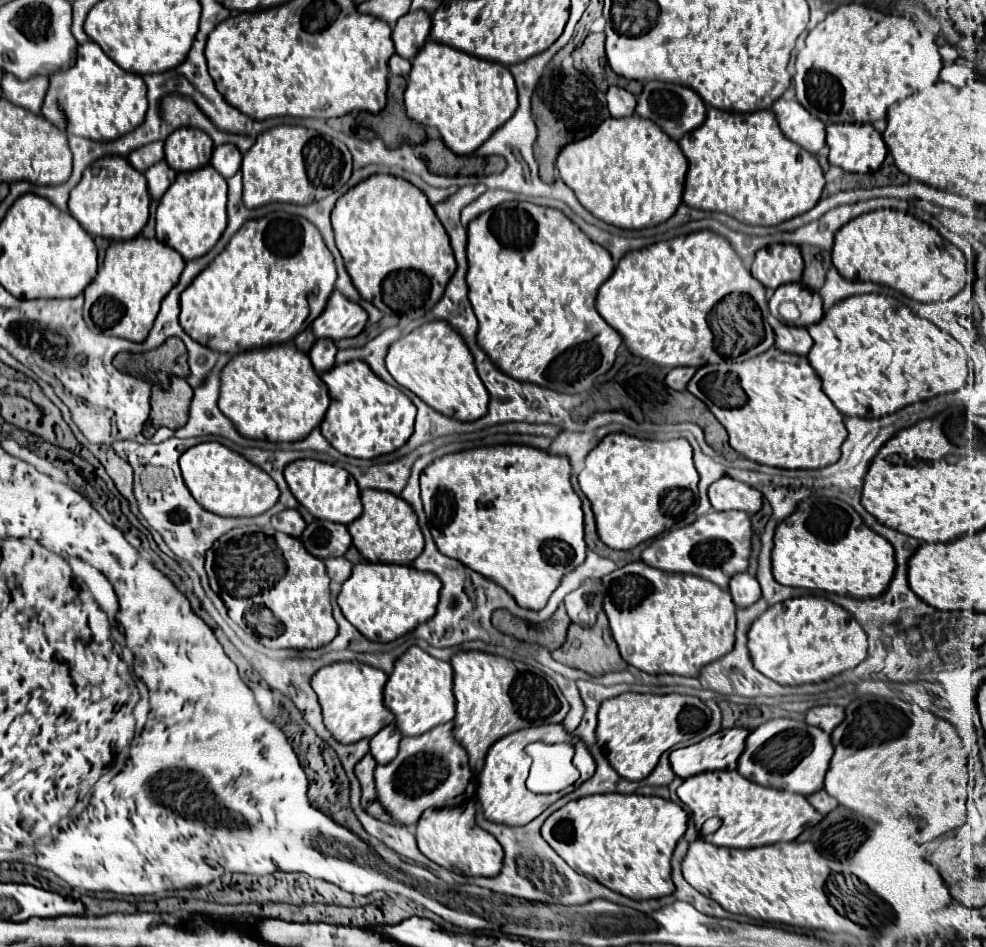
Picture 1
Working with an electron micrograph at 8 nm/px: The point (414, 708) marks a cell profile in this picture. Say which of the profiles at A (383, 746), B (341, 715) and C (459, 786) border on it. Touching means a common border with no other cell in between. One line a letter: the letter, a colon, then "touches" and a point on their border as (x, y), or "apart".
A: touches (398, 728)
B: touches (384, 702)
C: touches (428, 730)

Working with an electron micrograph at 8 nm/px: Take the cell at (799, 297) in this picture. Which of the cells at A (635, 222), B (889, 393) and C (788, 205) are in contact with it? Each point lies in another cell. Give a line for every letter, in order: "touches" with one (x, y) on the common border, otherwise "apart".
A: apart
B: touches (817, 322)
C: apart

